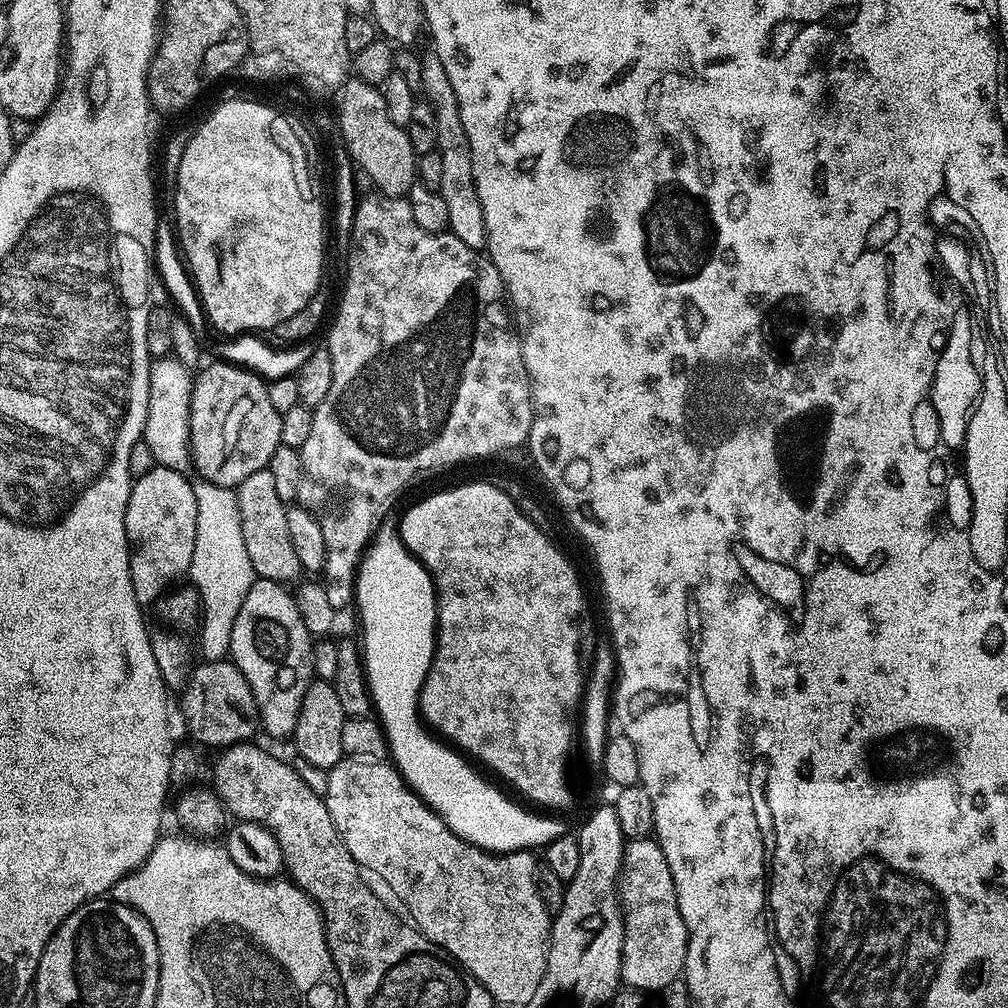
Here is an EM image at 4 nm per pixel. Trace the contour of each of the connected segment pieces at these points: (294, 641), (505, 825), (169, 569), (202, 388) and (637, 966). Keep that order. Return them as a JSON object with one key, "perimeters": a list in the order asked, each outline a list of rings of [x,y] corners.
{"perimeters":[[[[257,579],[250,586],[250,594],[246,594],[246,602],[242,602],[242,610],[238,610],[238,618],[234,618],[234,634],[230,659],[242,670],[246,682],[254,690],[254,698],[258,702],[263,731],[272,736],[291,737],[296,730],[296,719],[302,706],[302,698],[312,685],[312,649],[314,638],[306,630],[306,622],[302,622],[302,614],[296,605],[295,595],[283,584],[272,580]]],[[[380,530],[375,533],[372,543],[368,545],[360,561],[360,571],[356,573],[354,604],[355,607],[360,607],[360,624],[364,627],[362,655],[368,673],[368,687],[372,693],[375,711],[377,713],[380,711],[378,719],[385,736],[388,737],[391,759],[409,788],[432,811],[439,814],[450,830],[468,844],[476,845],[493,854],[541,849],[554,838],[558,838],[566,832],[567,824],[556,818],[530,812],[510,800],[492,783],[479,776],[467,764],[469,761],[455,747],[441,742],[422,723],[422,716],[418,711],[420,689],[424,687],[424,679],[428,668],[432,665],[432,653],[436,646],[436,614],[438,611],[436,587],[432,585],[432,575],[409,552],[399,535],[395,531],[384,531]]],[[[159,466],[135,477],[126,508],[126,534],[134,598],[138,598],[142,606],[154,604],[177,583],[179,576],[188,576],[188,567],[194,558],[198,498],[194,498],[192,480],[185,473]]],[[[215,363],[205,367],[192,385],[192,468],[199,479],[235,490],[250,474],[267,468],[274,458],[274,450],[281,443],[282,413],[274,410],[268,384],[260,376],[234,364]]],[[[655,839],[627,841],[619,887],[624,917],[620,979],[627,987],[645,994],[663,993],[681,979],[688,949],[688,931],[682,910],[678,910],[674,878],[666,854],[662,854]]]]}

